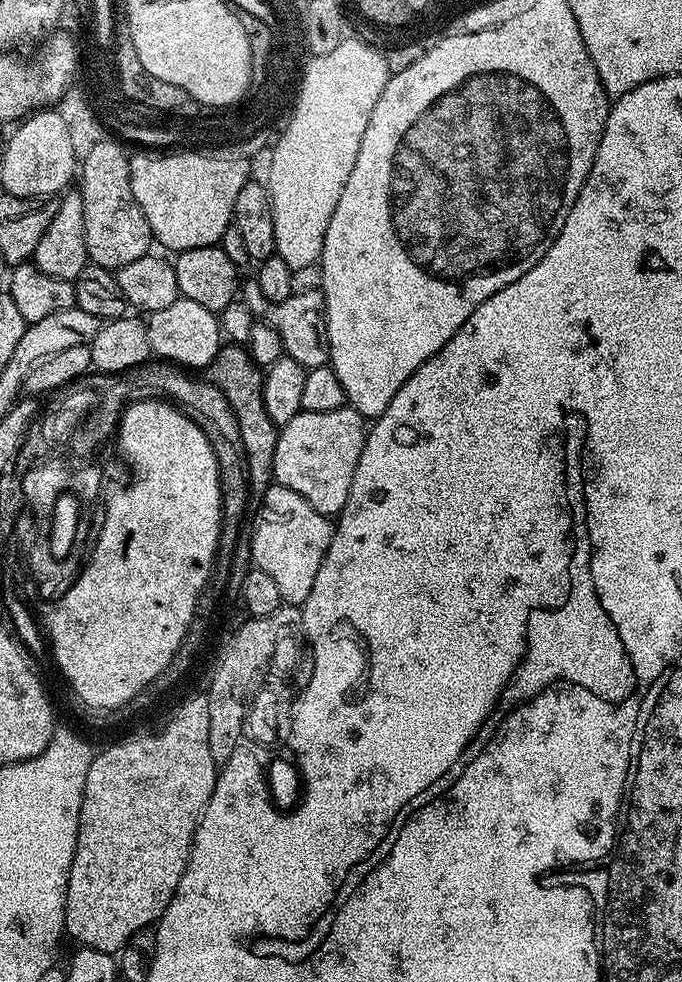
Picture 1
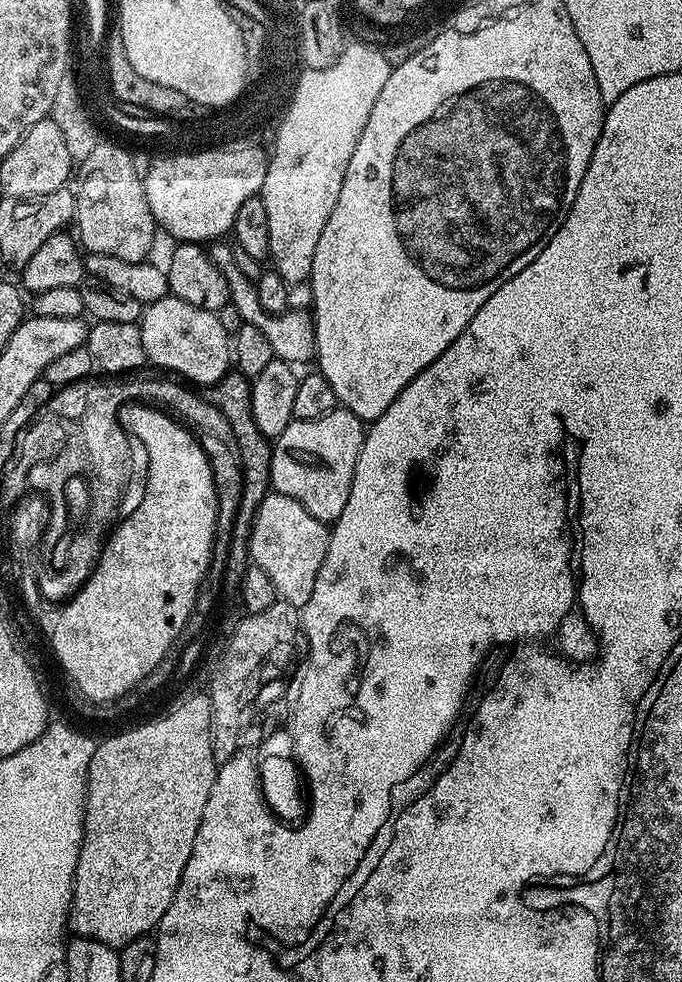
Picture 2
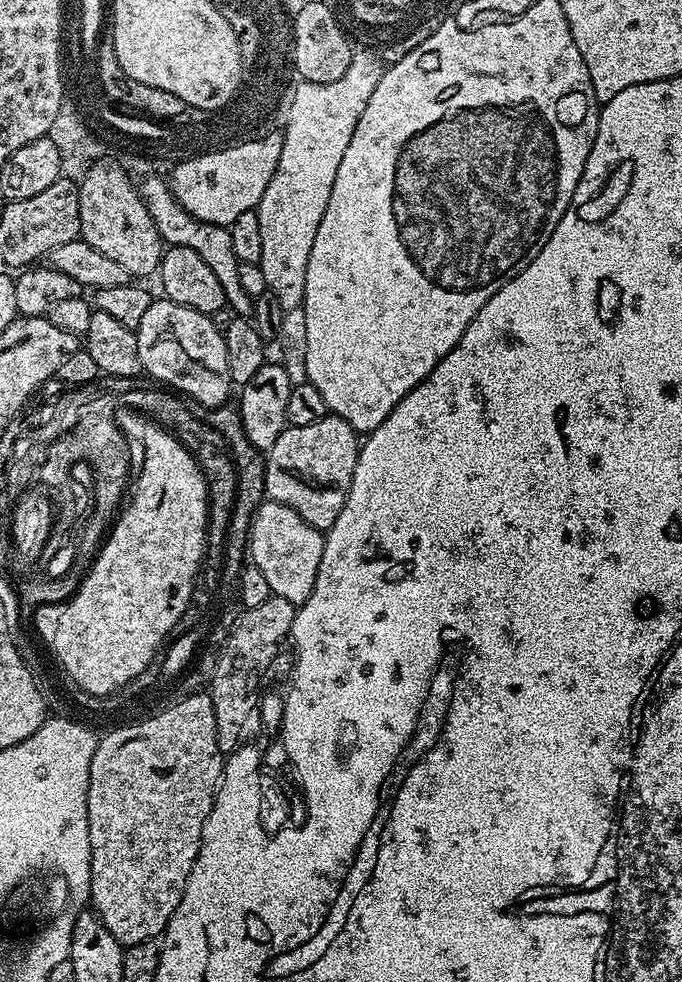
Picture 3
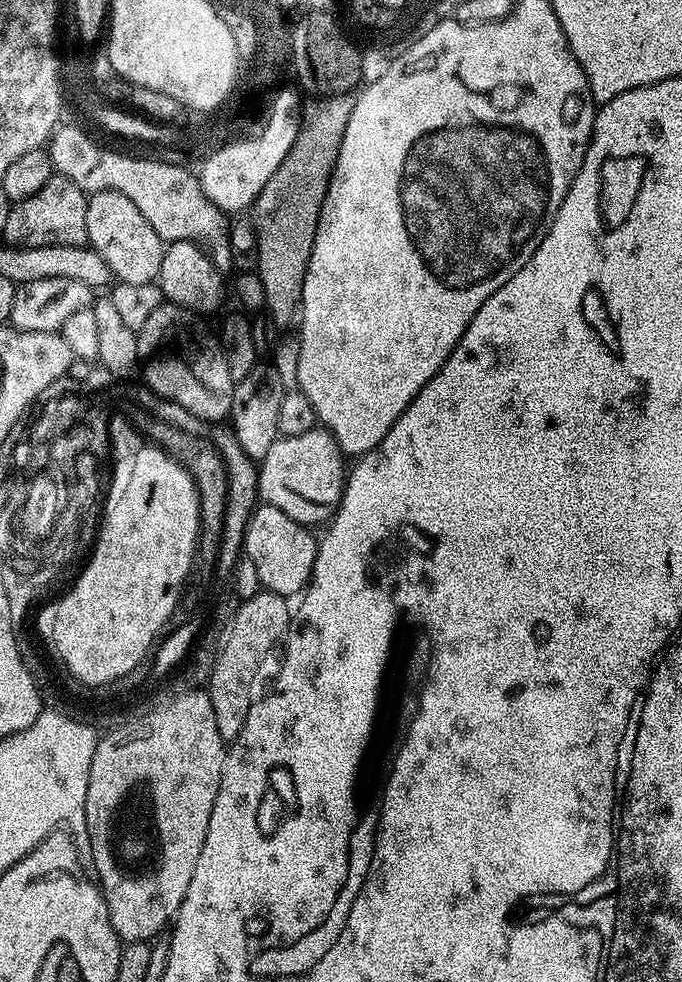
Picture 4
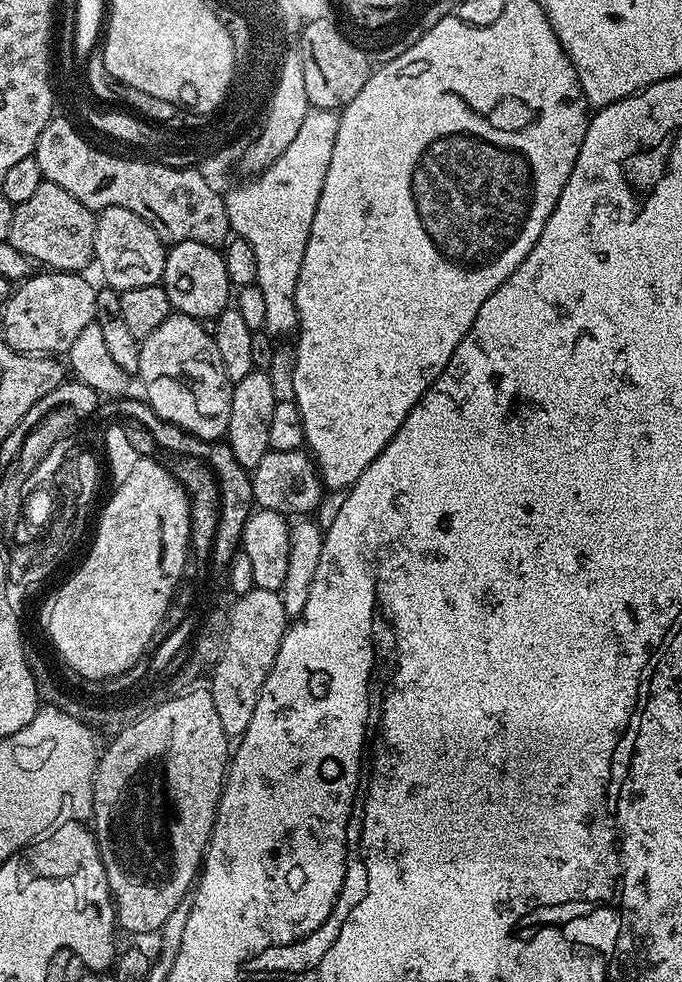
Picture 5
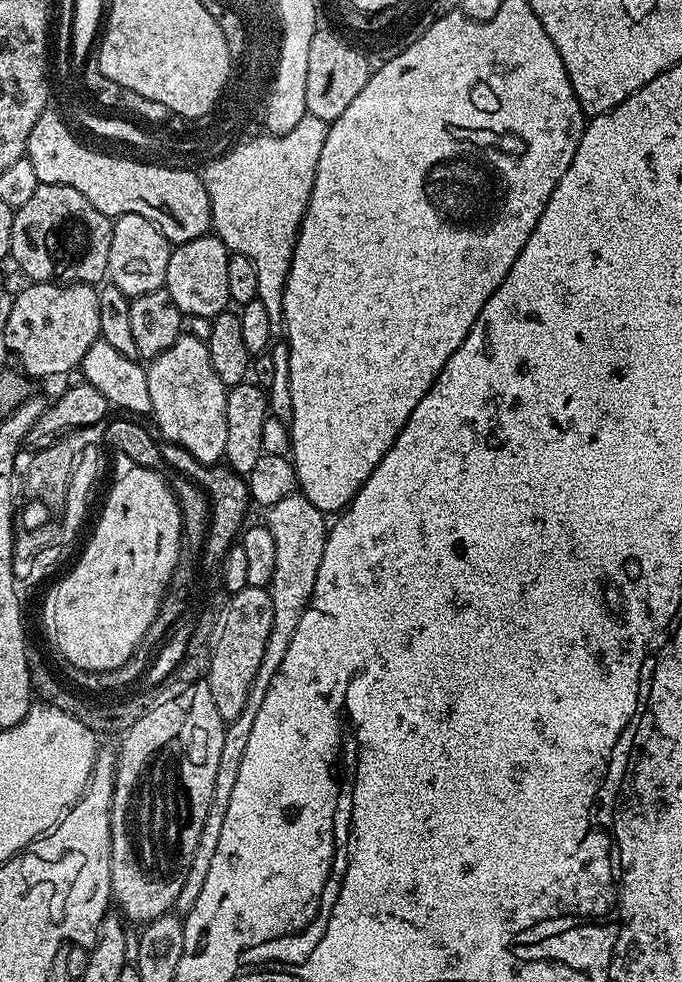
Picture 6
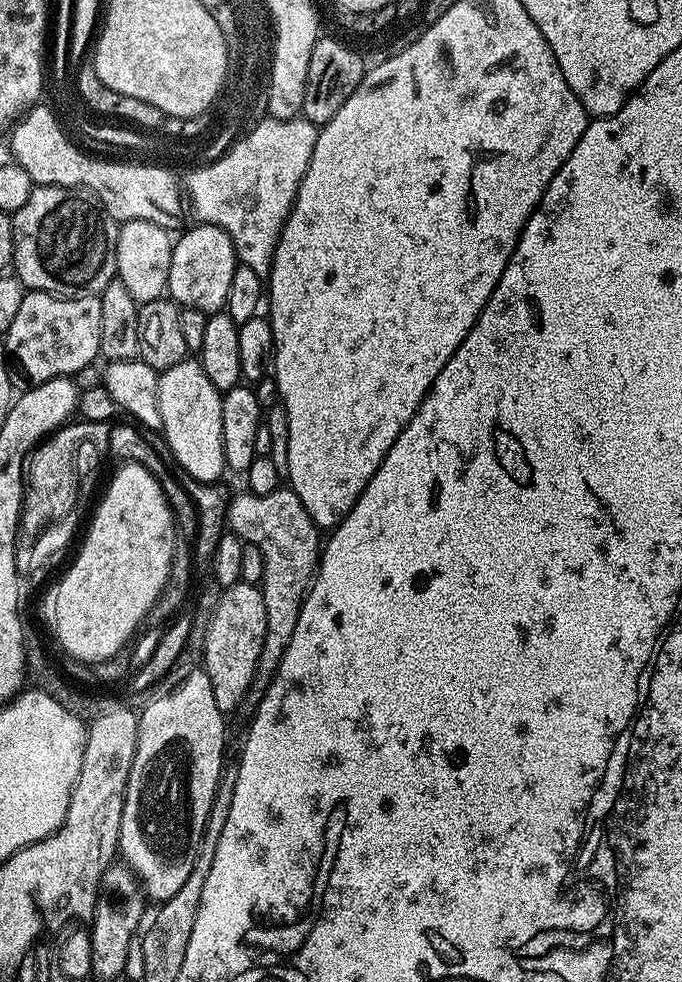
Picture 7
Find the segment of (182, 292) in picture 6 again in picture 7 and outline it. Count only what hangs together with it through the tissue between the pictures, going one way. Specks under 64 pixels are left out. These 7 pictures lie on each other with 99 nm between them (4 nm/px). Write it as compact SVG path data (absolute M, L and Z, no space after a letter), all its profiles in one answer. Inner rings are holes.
M197 223L195 227L190 229L189 232L181 231L179 233L181 236L177 235L175 237L172 246L172 257L170 258L167 295L184 308L196 308L199 311L211 314L224 308L226 294L230 294L230 278L234 278L234 270L238 261L236 251L226 234L226 230L222 230L213 224Z

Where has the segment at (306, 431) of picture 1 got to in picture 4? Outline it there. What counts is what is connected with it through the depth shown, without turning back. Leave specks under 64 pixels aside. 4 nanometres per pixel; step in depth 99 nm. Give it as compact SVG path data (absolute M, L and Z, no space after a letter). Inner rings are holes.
M317 426L306 434L280 436L259 461L260 500L290 514L294 522L305 526L331 521L340 506L346 479L346 457L336 445L332 433Z

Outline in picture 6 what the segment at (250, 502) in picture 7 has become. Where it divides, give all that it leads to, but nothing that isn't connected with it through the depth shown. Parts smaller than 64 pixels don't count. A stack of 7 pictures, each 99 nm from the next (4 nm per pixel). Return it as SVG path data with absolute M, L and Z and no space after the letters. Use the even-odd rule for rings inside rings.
M293 494L282 498L282 502L274 502L267 509L266 527L274 534L274 578L268 583L267 590L272 603L272 621L270 622L270 638L266 638L266 650L262 650L262 658L258 666L258 674L254 674L254 682L250 686L250 694L246 698L246 706L242 706L242 714L238 718L227 721L222 738L222 754L218 757L218 774L214 778L214 794L210 798L210 810L206 810L206 822L202 822L202 834L198 834L198 847L194 850L194 858L190 858L190 870L186 874L186 882L182 882L182 890L178 890L174 908L177 913L186 914L198 902L198 894L202 894L202 886L206 883L206 874L210 870L210 862L214 859L214 849L218 847L218 837L222 835L222 821L226 819L226 809L230 806L230 790L234 790L234 781L238 778L238 766L242 766L242 758L246 755L246 741L250 739L250 729L254 726L254 718L262 707L262 698L266 698L266 690L270 690L270 682L274 682L274 674L278 666L282 666L282 658L286 658L286 650L290 650L290 642L294 638L294 630L298 630L298 622L302 622L302 614L314 594L314 582L318 578L318 566L322 566L322 550L326 546L329 525L324 524L325 513L316 509L303 494Z

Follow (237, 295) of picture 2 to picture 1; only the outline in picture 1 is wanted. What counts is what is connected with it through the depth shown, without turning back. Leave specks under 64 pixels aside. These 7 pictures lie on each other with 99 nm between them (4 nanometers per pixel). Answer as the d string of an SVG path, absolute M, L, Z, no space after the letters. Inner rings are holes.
M248 278L242 284L242 299L246 306L250 306L253 317L263 318L274 330L278 330L278 338L282 338L284 355L294 358L304 369L322 368L328 364L328 327L326 326L326 302L324 293L320 288L306 290L305 292L293 292L290 298L286 298L281 304L269 304L262 294L255 278Z

